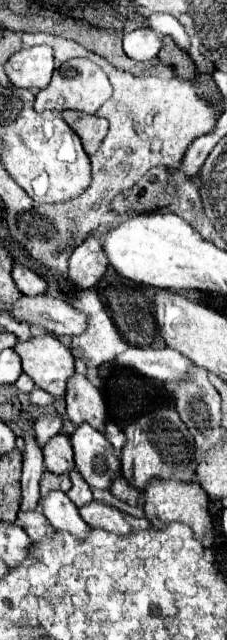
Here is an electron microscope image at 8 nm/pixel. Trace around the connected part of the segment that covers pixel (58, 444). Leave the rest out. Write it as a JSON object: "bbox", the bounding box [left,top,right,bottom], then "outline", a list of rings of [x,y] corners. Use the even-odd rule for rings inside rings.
{"bbox":[43,434,75,474],"outline":[[[57,434],[55,438],[51,438],[43,448],[43,454],[45,454],[45,466],[49,472],[69,474],[71,470],[75,470],[71,440],[67,436]]]}

